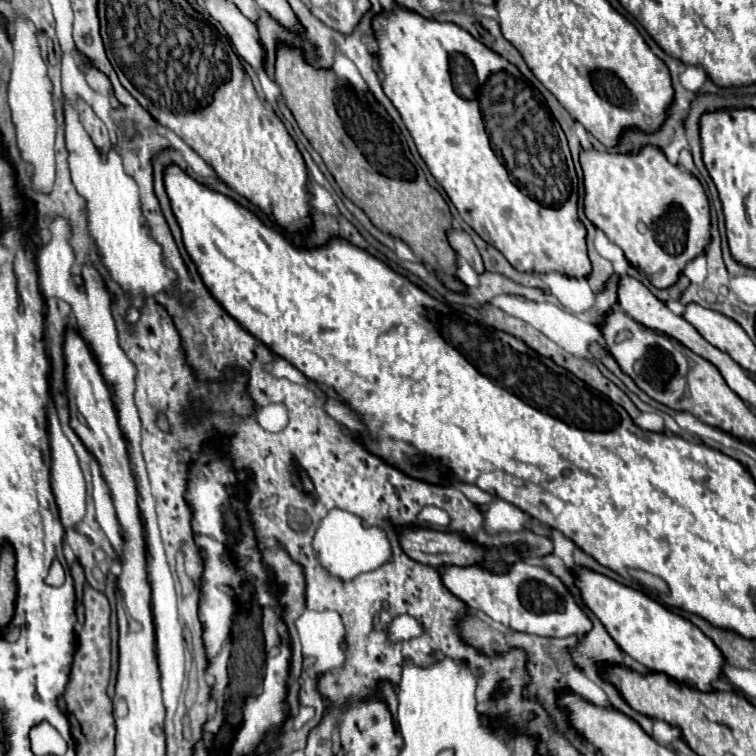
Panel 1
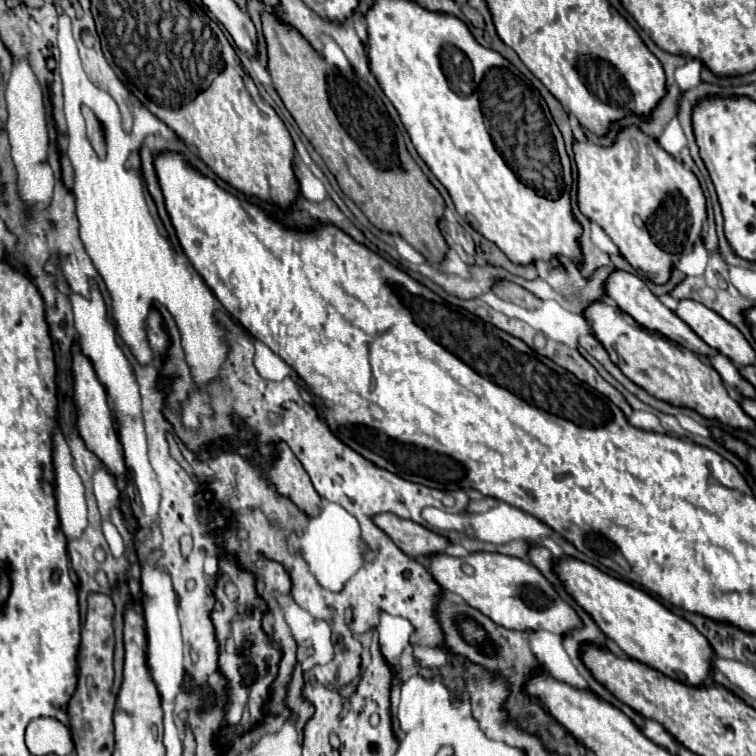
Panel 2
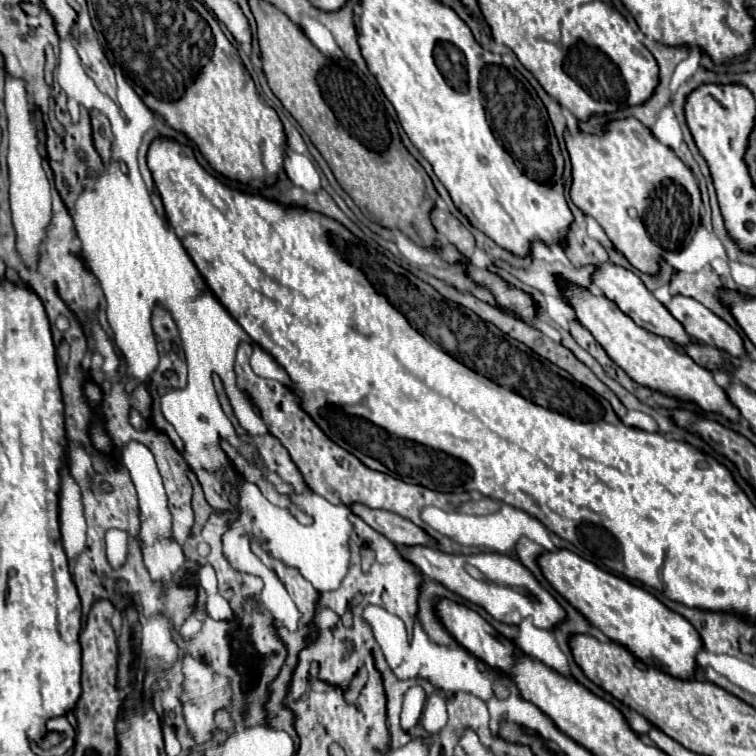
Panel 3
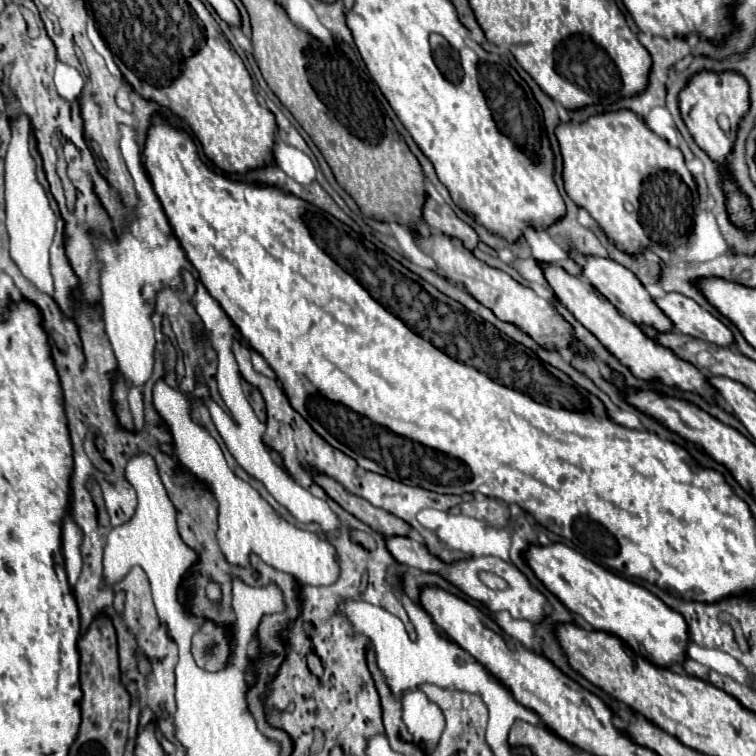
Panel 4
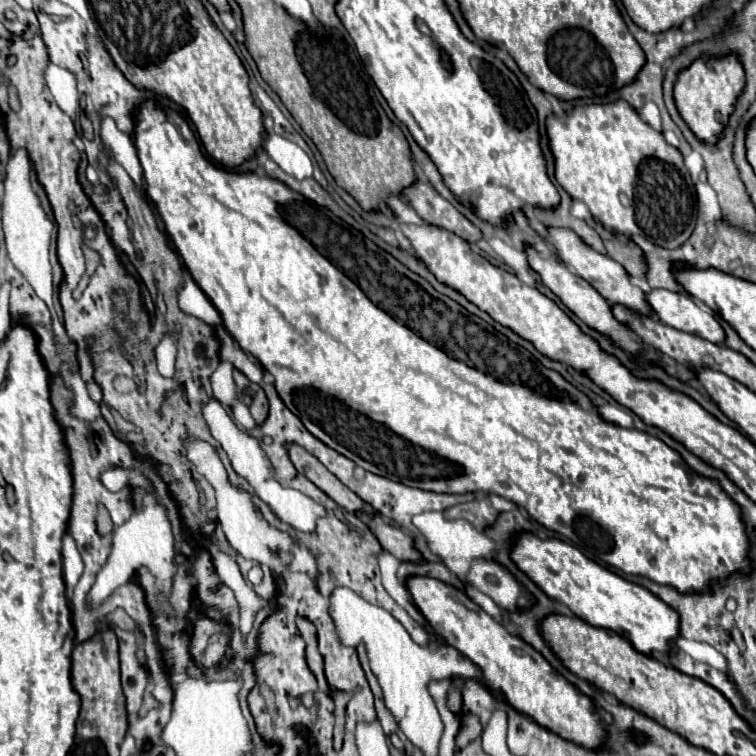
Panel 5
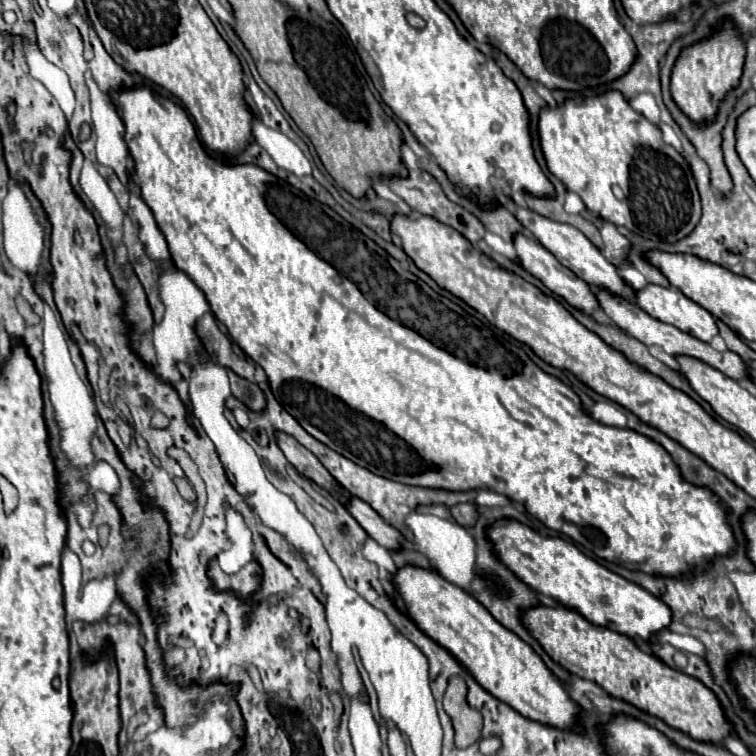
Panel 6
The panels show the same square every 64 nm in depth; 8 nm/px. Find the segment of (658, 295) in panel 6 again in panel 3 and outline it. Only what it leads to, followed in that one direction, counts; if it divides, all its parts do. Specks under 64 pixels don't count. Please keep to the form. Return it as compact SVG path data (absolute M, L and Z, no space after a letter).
M672 296L670 302L666 302L664 306L676 320L680 320L688 336L696 338L698 342L726 350L732 356L746 354L738 332L706 306L702 306L698 300L692 300L688 296Z

